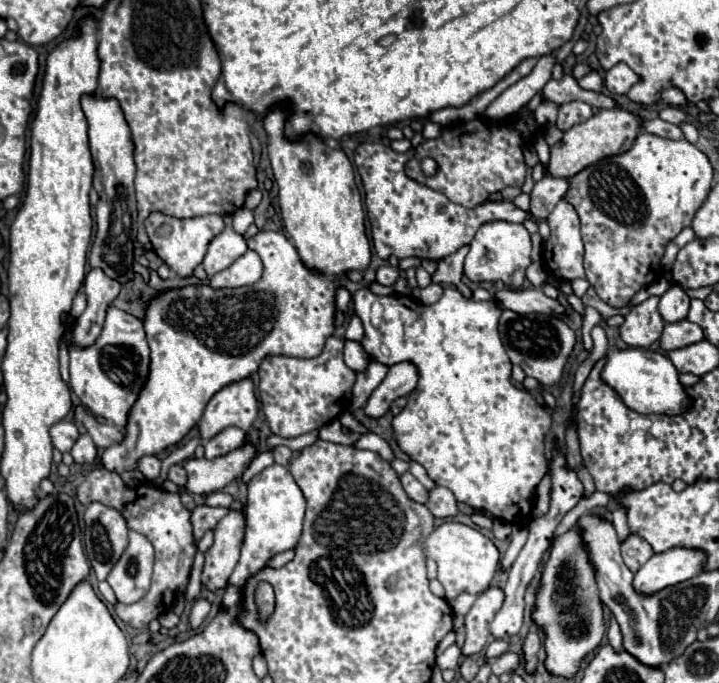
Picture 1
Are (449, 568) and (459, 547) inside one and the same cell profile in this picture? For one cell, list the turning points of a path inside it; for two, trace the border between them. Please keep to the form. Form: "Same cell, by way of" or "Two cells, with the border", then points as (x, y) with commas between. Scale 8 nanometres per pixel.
Same cell, by way of (448, 557)

